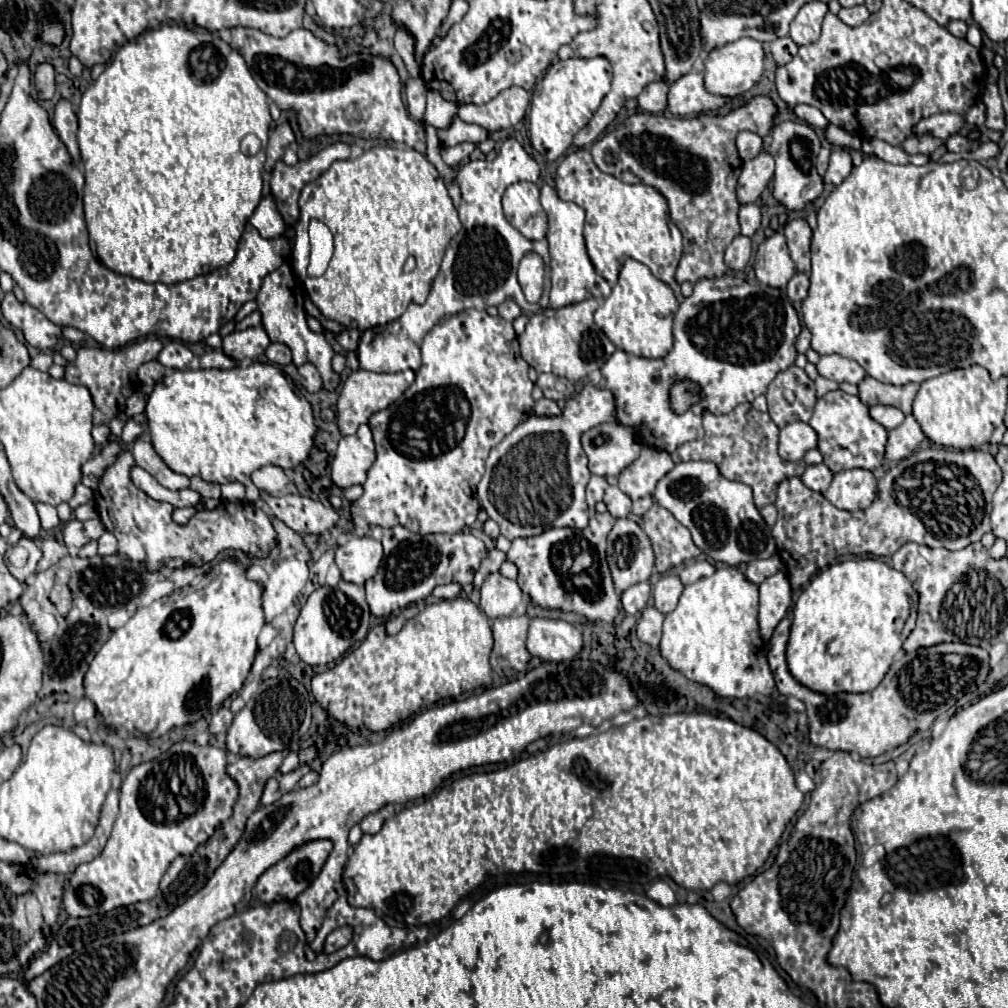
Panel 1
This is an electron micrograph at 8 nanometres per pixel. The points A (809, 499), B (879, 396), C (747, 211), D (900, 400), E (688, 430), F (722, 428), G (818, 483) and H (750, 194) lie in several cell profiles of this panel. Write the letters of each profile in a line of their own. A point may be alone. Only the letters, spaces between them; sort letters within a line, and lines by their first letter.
A
B D
C
E
F
G
H

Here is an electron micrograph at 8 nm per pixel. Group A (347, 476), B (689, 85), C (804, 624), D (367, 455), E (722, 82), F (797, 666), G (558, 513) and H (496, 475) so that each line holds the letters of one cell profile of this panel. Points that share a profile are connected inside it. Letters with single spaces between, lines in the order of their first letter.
A D
B
C F
E
G H

